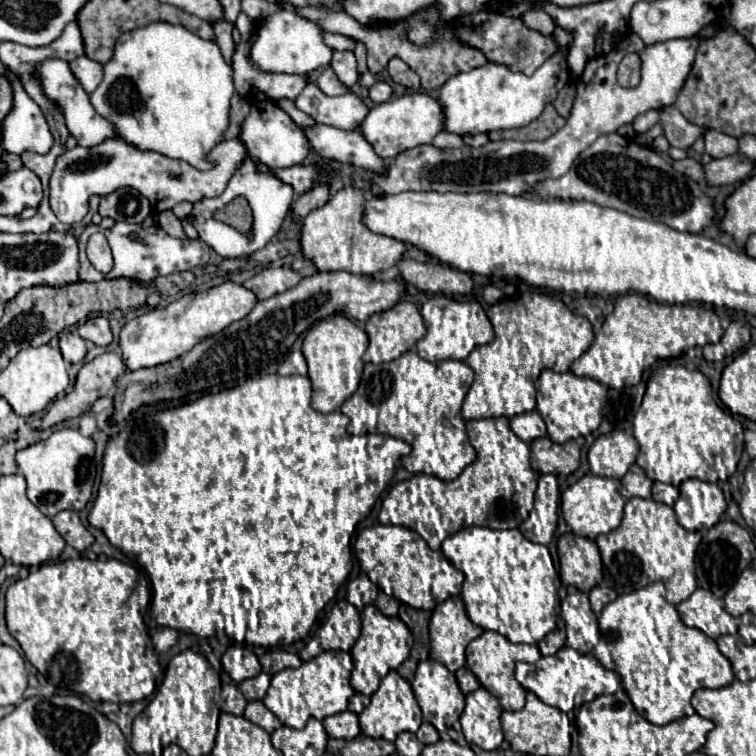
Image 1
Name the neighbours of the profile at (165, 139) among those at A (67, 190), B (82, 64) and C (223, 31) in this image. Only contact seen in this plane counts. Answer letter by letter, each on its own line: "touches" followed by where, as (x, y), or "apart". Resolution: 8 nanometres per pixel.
A: touches (175, 158)
B: touches (101, 81)
C: touches (222, 54)

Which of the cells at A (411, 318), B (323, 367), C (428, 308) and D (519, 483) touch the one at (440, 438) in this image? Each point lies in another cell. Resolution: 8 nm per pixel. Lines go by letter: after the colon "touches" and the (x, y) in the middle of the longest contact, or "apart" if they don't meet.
A: touches (390, 360)
B: touches (353, 393)
C: touches (438, 360)
D: touches (463, 469)

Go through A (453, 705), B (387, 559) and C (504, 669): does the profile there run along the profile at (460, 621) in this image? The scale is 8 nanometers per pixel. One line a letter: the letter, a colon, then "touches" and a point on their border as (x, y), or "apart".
A: touches (442, 664)
B: touches (445, 600)
C: touches (467, 645)

